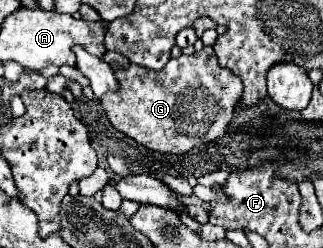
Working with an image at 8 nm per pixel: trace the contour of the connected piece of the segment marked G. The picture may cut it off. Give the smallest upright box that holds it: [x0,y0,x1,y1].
[100,46,242,154]

